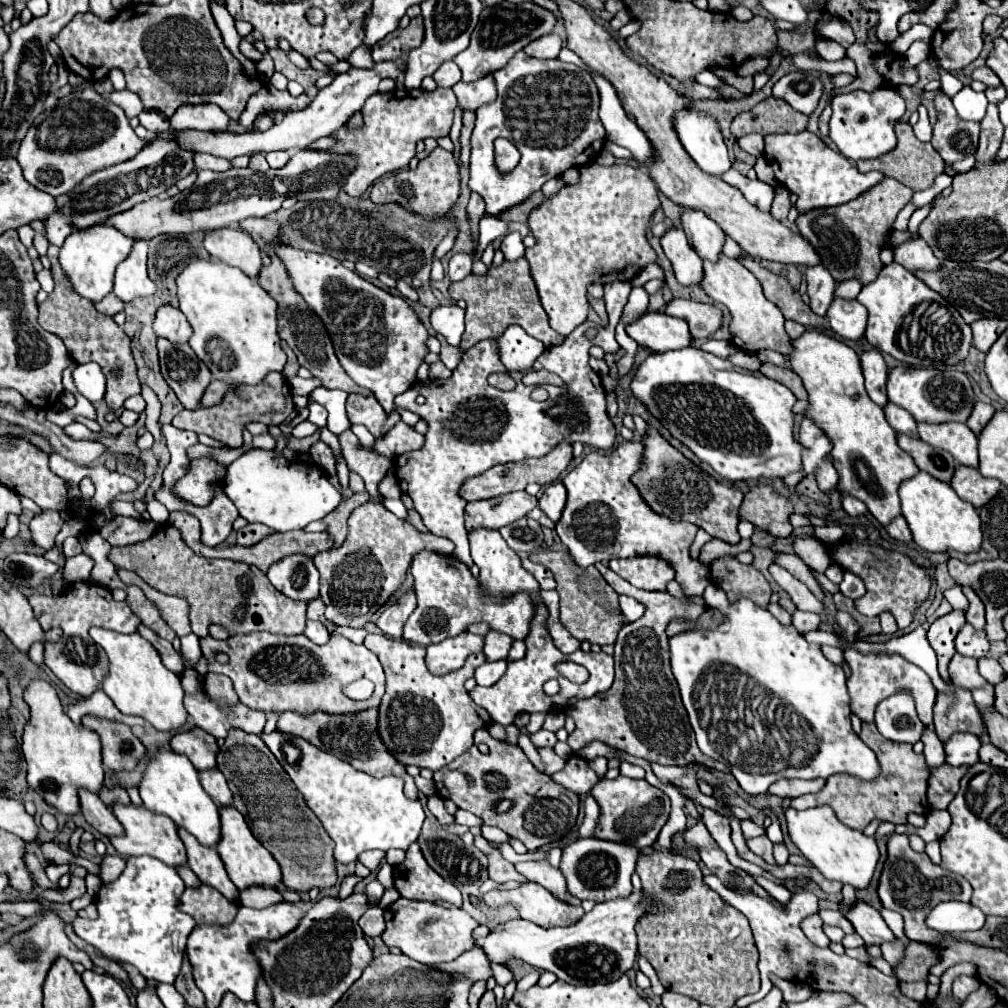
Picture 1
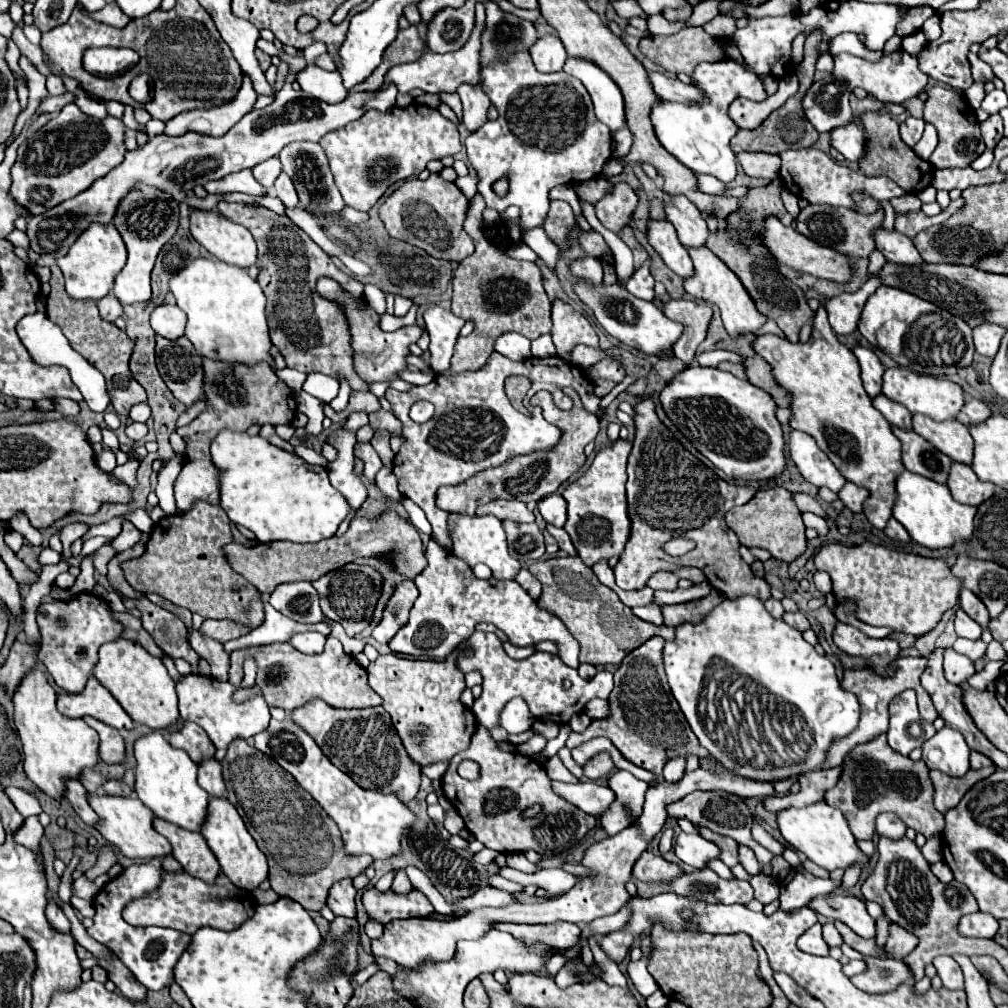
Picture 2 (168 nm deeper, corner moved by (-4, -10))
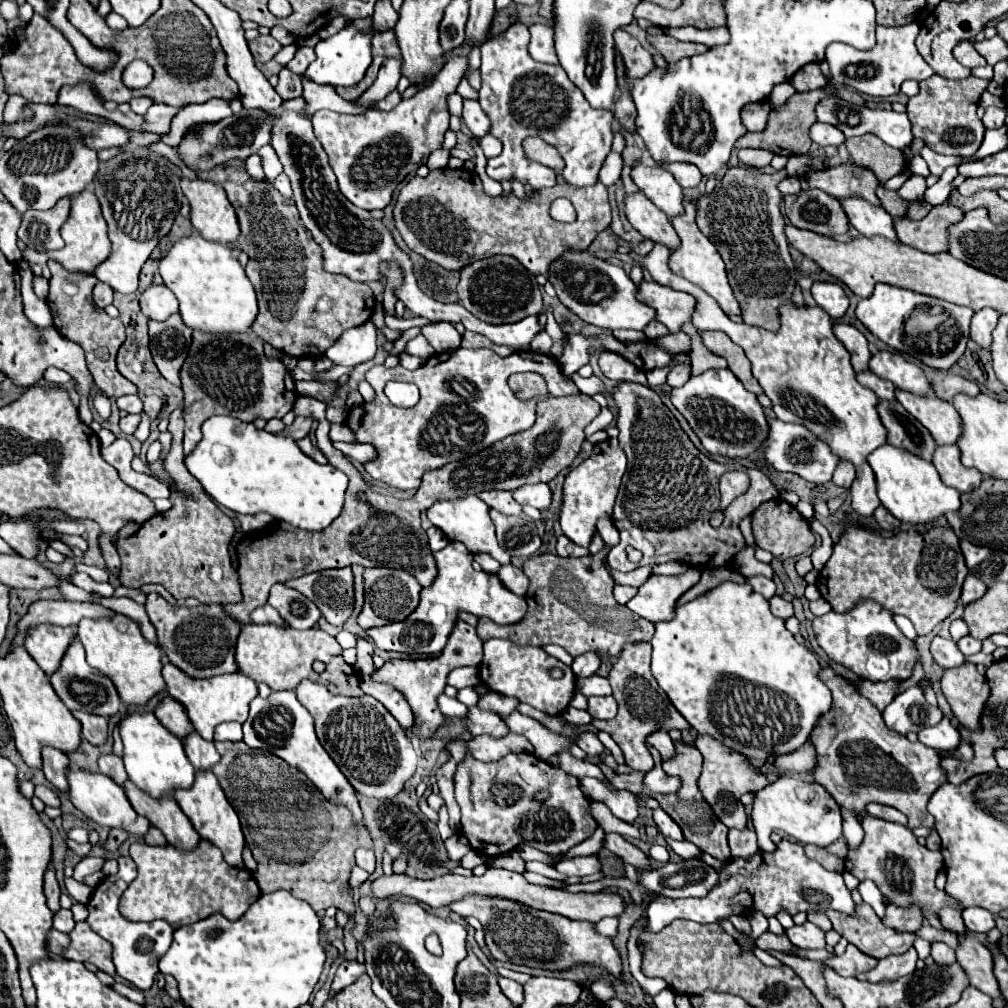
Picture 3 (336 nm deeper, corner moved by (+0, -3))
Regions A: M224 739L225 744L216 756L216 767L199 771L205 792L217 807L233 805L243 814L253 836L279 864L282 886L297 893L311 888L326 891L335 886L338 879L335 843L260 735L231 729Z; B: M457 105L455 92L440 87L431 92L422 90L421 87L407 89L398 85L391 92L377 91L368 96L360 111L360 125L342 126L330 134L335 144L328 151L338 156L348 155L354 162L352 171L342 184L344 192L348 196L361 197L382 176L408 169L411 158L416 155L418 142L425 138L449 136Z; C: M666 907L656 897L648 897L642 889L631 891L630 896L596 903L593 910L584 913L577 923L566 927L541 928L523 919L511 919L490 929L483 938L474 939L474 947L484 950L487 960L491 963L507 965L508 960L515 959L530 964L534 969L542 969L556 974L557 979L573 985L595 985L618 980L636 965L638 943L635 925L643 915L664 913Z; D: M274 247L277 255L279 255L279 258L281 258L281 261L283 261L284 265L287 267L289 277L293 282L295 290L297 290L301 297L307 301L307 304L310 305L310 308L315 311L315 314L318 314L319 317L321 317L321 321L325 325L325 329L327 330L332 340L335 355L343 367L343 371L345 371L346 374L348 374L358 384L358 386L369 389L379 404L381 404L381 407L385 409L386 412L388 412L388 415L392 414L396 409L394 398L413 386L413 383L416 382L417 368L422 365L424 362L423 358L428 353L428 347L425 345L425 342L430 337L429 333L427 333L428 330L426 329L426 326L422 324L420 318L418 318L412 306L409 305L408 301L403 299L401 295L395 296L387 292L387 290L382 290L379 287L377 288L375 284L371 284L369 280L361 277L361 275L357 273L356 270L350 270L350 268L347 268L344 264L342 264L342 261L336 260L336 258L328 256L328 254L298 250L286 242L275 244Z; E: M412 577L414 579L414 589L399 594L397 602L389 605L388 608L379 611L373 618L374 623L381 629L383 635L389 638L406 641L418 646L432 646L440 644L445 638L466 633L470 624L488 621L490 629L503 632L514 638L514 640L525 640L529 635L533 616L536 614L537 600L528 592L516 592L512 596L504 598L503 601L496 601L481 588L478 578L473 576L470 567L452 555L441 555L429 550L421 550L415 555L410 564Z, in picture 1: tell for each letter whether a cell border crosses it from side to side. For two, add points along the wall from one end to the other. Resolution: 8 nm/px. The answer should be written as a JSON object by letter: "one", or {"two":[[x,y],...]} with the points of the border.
{"A":{"two":[[215,767],[226,780],[231,793],[232,804]]},"B":"one","C":"one","D":"one","E":{"two":[[414,589],[416,603],[402,625],[402,640]]}}

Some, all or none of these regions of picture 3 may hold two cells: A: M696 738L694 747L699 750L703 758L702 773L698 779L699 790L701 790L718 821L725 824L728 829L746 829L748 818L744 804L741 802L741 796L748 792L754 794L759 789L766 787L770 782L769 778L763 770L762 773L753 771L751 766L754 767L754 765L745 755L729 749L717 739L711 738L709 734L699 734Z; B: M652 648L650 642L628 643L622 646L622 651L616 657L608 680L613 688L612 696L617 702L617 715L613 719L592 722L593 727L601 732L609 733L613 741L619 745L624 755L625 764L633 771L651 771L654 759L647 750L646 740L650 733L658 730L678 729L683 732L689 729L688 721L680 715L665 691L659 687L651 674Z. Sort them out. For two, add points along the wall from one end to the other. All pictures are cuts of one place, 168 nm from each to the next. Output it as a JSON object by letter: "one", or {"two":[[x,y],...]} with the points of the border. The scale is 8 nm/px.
{"A":"one","B":"one"}

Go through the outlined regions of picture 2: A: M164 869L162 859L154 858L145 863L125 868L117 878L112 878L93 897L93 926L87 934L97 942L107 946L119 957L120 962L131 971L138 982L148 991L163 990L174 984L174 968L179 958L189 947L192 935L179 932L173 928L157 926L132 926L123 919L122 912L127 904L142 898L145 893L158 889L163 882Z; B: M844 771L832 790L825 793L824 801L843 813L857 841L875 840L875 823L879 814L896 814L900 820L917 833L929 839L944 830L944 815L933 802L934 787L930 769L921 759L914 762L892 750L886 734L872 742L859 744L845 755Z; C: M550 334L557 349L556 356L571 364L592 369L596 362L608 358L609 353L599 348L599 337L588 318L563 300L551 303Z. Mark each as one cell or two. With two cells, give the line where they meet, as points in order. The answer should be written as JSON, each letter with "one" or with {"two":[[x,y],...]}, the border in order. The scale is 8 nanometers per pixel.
{"A":"one","B":"one","C":{"two":[[597,349],[584,344],[578,344],[567,354],[568,359]]}}

